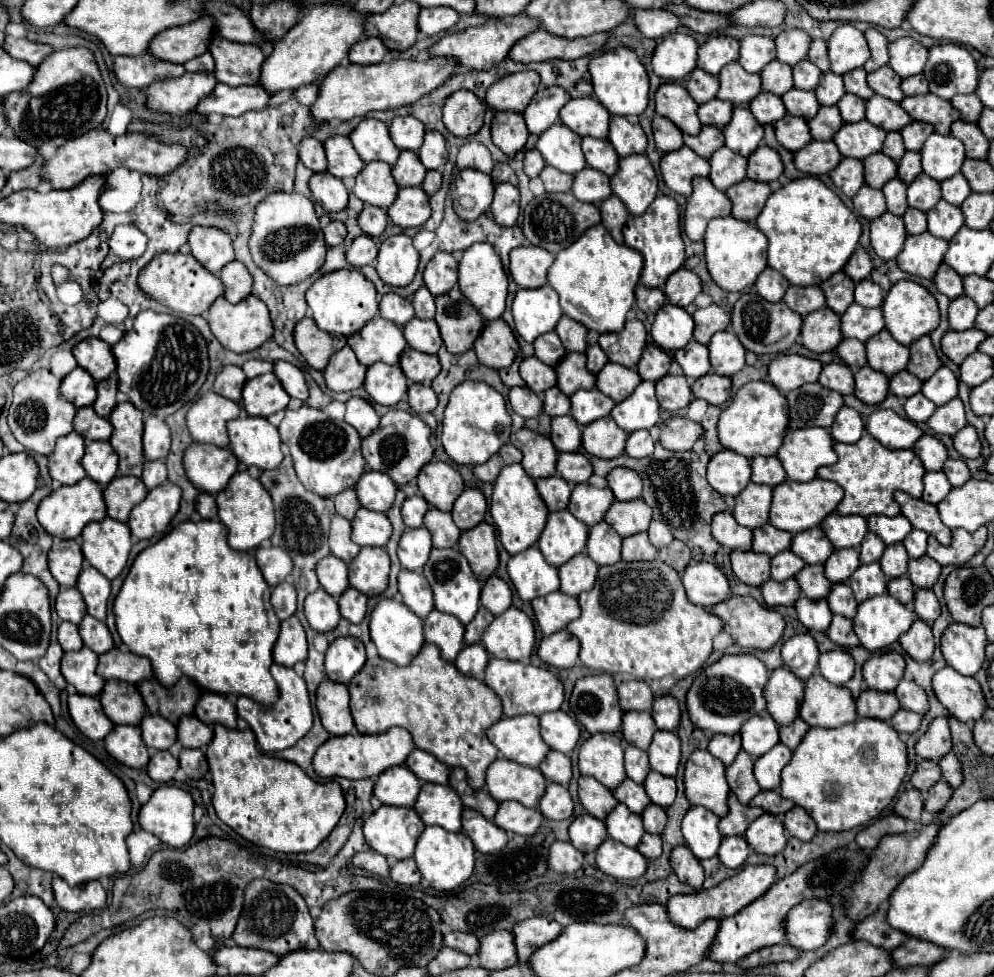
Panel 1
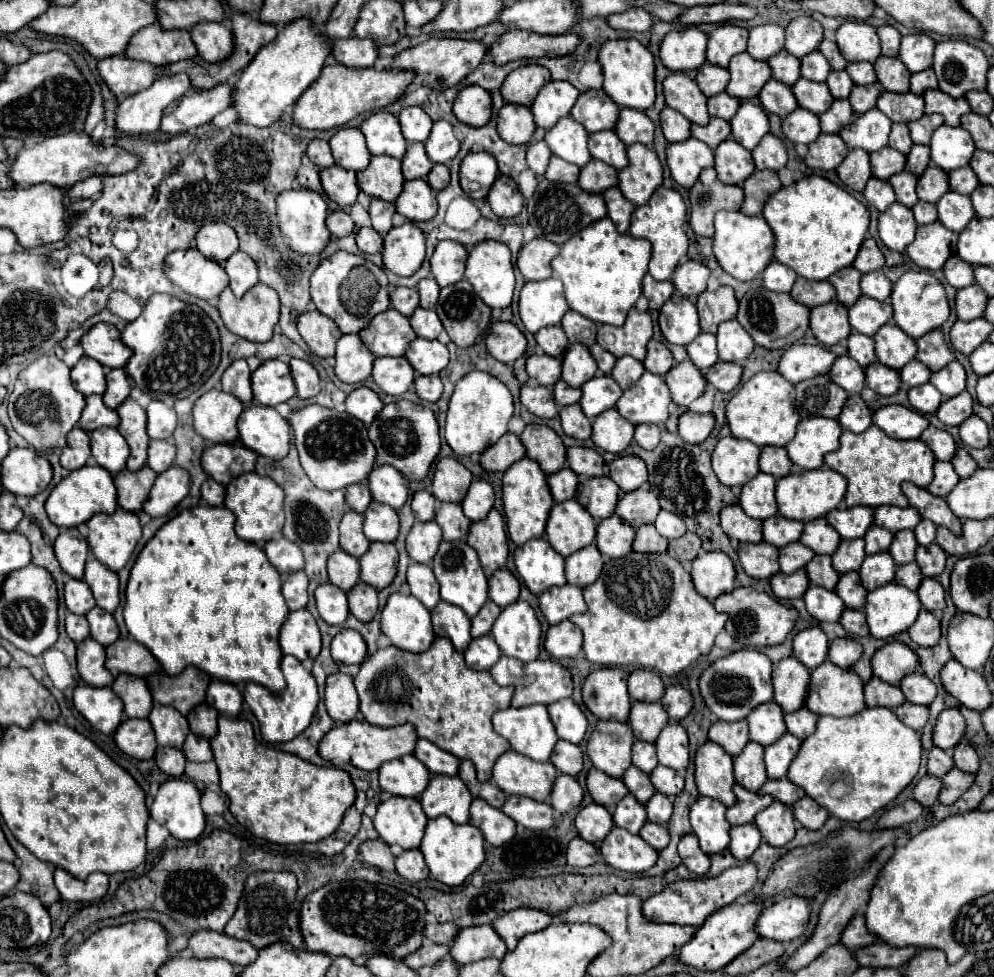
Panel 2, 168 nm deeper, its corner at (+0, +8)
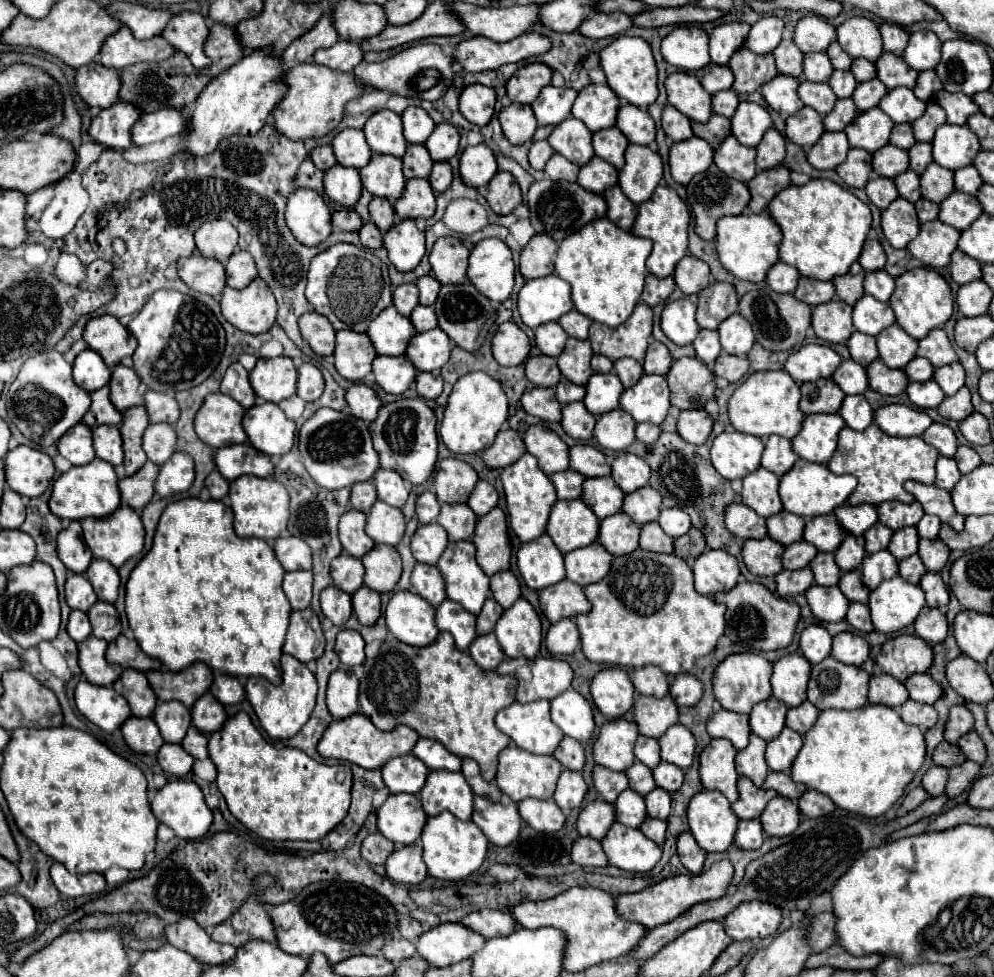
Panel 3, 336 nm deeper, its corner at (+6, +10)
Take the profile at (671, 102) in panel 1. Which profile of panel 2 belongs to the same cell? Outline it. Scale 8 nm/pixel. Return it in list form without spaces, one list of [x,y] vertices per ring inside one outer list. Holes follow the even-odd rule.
[[[670,74],[664,80],[664,100],[666,106],[678,110],[692,124],[706,126],[710,116],[706,112],[706,96],[700,92],[698,84],[686,74]]]

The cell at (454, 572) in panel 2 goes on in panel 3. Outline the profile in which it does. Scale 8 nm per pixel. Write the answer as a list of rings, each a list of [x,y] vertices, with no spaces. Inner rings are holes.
[[[468,540],[450,542],[438,568],[446,580],[448,598],[462,604],[464,610],[478,614],[490,596],[490,578],[476,562],[476,546]]]

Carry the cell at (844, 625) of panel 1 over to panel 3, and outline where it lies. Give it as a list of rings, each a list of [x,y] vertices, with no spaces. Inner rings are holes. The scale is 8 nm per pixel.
[[[860,602],[850,604],[846,620],[850,622],[850,626],[854,626],[860,632],[872,632],[874,630],[874,624],[870,620],[870,608],[868,608],[868,604],[860,604]]]

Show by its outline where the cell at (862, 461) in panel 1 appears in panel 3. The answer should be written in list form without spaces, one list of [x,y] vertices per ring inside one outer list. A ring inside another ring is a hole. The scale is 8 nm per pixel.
[[[870,424],[866,430],[856,432],[848,426],[842,428],[838,450],[832,456],[828,468],[836,474],[852,474],[858,478],[858,486],[848,498],[850,504],[882,504],[888,500],[900,500],[900,502],[914,502],[914,496],[904,490],[906,480],[918,480],[922,484],[934,484],[936,480],[936,460],[938,450],[930,444],[926,444],[922,438],[898,438],[888,436],[882,432],[876,424]]]

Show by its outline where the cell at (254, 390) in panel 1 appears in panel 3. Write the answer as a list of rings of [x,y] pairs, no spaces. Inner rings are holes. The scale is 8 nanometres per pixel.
[[[260,358],[256,368],[250,372],[250,384],[258,398],[266,402],[280,402],[296,394],[298,370],[294,360],[280,358]]]

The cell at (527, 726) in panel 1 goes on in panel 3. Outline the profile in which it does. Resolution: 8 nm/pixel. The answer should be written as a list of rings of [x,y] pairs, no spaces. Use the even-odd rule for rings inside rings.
[[[530,702],[500,710],[496,714],[496,726],[510,736],[516,746],[530,750],[532,754],[552,754],[562,742],[562,730],[550,720],[550,702]]]

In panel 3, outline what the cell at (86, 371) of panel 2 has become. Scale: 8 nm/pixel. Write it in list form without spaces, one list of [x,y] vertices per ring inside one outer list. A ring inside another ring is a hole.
[[[86,348],[84,352],[80,352],[74,360],[74,382],[78,386],[84,386],[84,390],[94,392],[100,390],[102,386],[106,386],[110,382],[112,370],[104,364],[104,360],[100,358],[98,352]]]

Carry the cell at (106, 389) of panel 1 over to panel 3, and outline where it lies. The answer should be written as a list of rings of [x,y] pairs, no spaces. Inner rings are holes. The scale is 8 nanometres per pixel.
[[[118,364],[112,370],[112,378],[110,378],[110,384],[108,386],[110,386],[112,404],[120,412],[126,412],[128,408],[134,408],[134,406],[142,406],[144,404],[142,382],[140,382],[138,374],[134,372],[134,368],[128,368],[128,366]]]

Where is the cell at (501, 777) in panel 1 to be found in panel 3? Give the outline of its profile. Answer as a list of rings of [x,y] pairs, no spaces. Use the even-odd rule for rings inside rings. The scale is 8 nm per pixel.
[[[508,746],[500,752],[498,762],[498,774],[496,782],[504,794],[508,794],[514,802],[520,802],[524,798],[538,798],[538,800],[550,800],[556,790],[556,780],[562,772],[562,764],[554,756],[538,756],[528,750],[522,750],[518,746]]]

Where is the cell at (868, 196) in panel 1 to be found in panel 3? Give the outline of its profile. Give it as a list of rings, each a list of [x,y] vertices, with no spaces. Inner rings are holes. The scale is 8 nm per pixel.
[[[872,176],[868,180],[866,194],[868,194],[870,202],[876,204],[880,210],[888,208],[890,202],[894,202],[898,198],[898,190],[896,190],[894,182],[890,178],[882,178],[882,176]]]

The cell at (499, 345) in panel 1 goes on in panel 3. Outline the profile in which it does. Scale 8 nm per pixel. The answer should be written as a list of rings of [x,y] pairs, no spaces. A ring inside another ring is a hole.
[[[504,322],[492,338],[492,354],[502,366],[518,366],[530,352],[528,336],[514,324]]]

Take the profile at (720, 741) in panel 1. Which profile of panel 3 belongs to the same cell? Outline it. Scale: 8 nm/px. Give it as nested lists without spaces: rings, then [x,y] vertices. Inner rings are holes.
[[[720,710],[708,720],[708,734],[712,738],[726,738],[734,744],[736,750],[742,750],[748,746],[750,736],[748,714]]]

